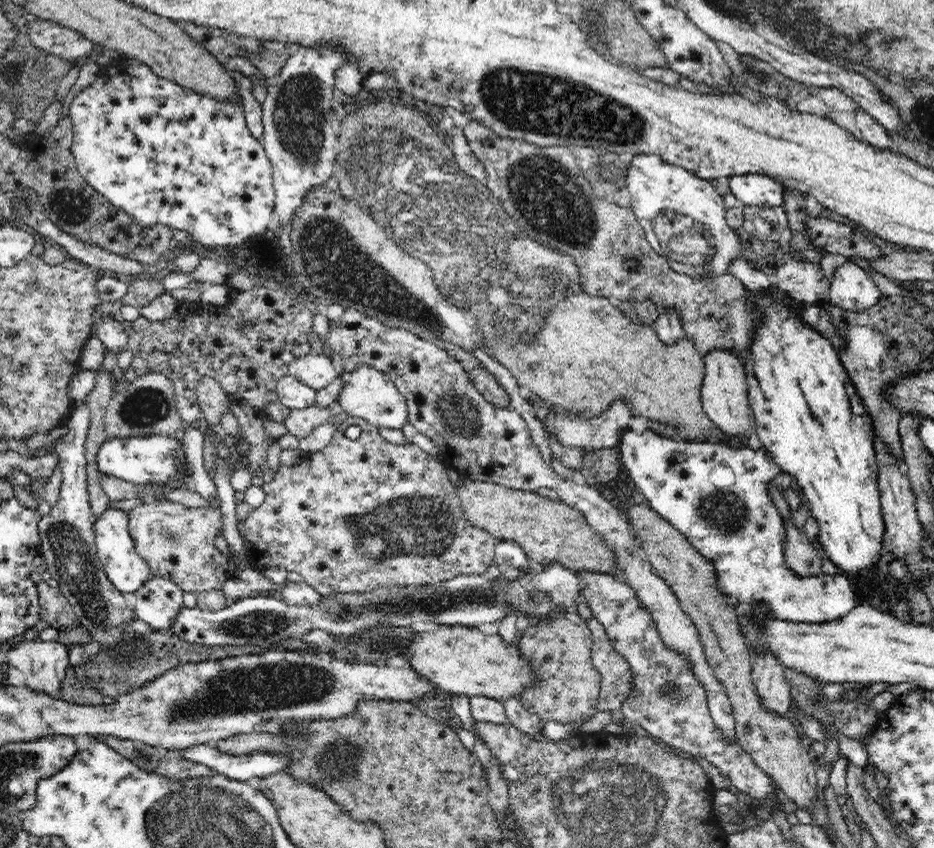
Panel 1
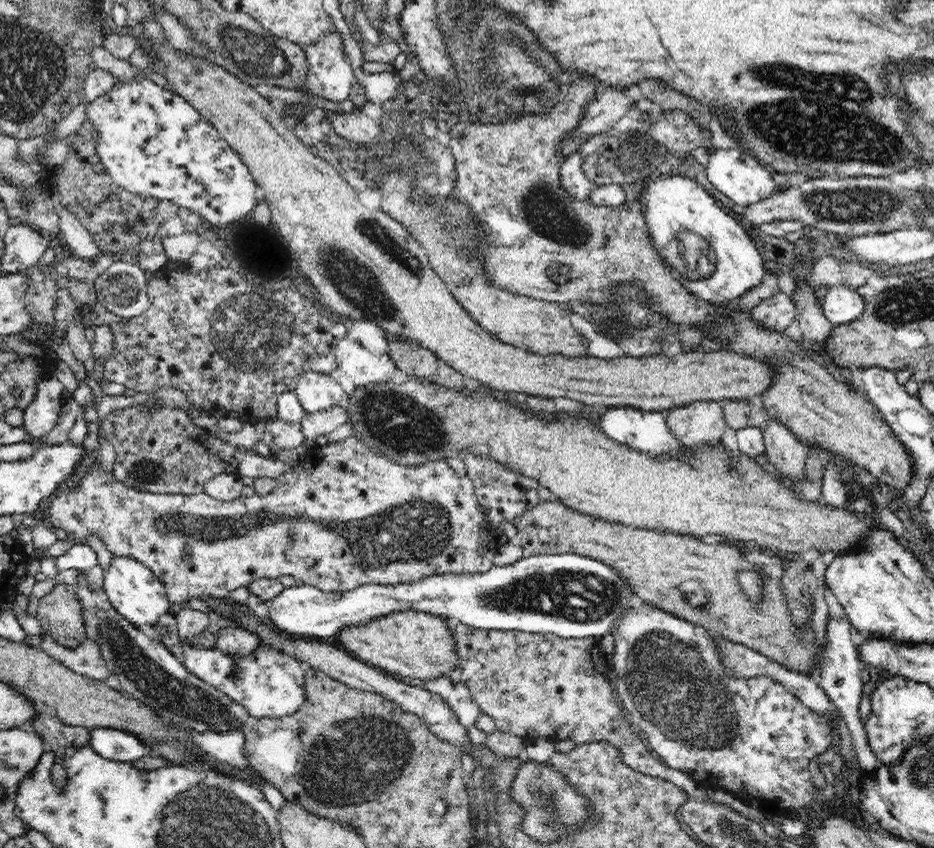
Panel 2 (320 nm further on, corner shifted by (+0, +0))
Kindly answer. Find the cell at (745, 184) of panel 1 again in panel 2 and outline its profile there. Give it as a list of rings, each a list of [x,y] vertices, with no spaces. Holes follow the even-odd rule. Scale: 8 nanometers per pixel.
[[[730,145],[728,148],[714,150],[709,156],[709,163],[705,167],[708,180],[716,190],[720,190],[724,196],[728,196],[734,204],[750,206],[768,198],[774,190],[774,179],[766,165],[762,164],[749,151]]]

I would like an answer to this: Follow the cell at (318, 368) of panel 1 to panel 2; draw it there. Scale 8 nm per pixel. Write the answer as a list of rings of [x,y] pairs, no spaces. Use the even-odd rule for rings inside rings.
[[[302,372],[297,380],[296,397],[306,413],[328,410],[341,405],[346,397],[346,389],[333,374],[322,372]]]

